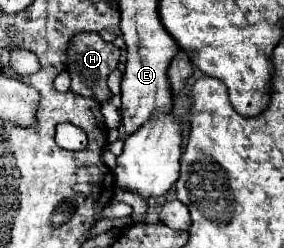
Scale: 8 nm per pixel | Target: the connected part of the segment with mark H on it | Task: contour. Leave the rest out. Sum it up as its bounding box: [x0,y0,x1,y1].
[68,33,120,103]

